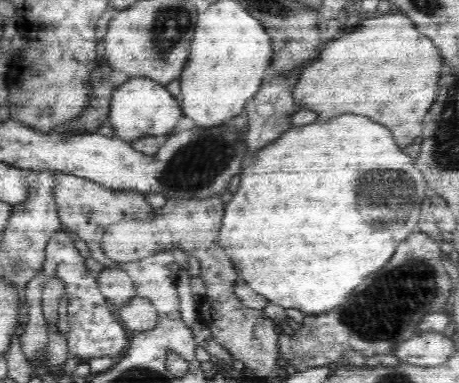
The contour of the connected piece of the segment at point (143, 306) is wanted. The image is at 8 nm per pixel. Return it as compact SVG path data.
M139 296L133 297L127 305L123 305L121 309L115 309L115 311L121 324L131 334L147 333L157 327L159 312L157 312L155 304L152 304L148 299Z

